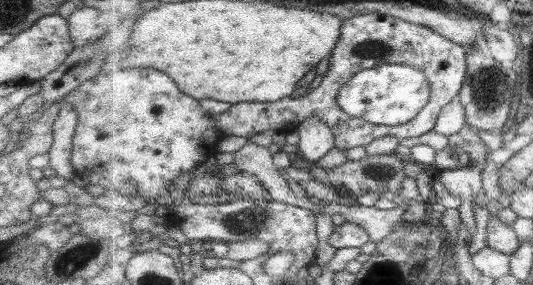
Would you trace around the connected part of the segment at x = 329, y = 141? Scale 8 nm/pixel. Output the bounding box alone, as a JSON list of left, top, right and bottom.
[299,116,336,163]

